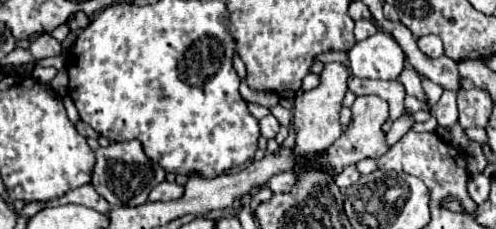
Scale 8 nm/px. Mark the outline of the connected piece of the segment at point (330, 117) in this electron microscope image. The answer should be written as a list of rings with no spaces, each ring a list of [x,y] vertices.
[[[325,63],[323,71],[319,75],[319,85],[295,99],[293,127],[297,133],[295,153],[299,157],[313,157],[313,155],[325,151],[343,133],[343,127],[339,125],[339,109],[341,109],[341,101],[347,93],[347,79],[349,79],[349,71],[347,71],[345,63]]]

